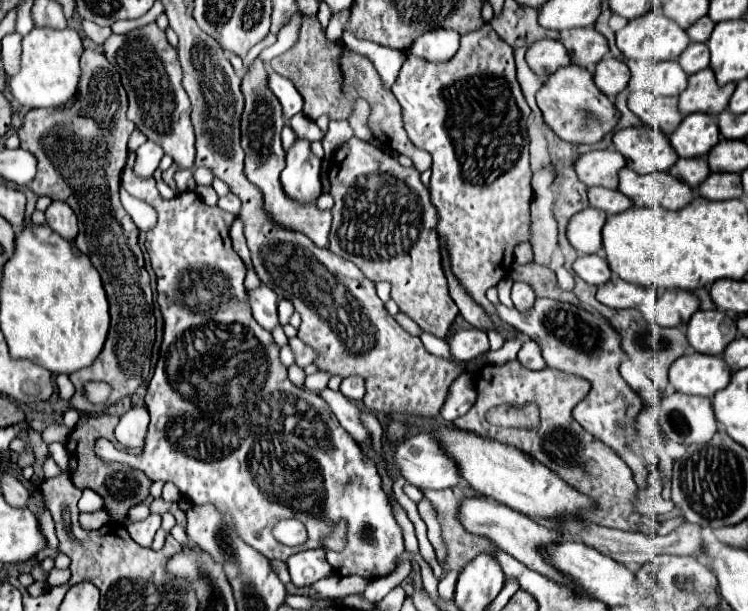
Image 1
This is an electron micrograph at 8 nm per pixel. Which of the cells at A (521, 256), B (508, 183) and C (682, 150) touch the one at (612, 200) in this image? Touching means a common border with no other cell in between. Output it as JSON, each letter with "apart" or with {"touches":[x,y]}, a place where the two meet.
{"A":"apart","B":"apart","C":"apart"}

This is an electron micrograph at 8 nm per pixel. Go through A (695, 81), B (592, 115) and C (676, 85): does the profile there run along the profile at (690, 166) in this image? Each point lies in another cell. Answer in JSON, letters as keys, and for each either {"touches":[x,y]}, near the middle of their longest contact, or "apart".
{"A":"apart","B":"apart","C":"apart"}

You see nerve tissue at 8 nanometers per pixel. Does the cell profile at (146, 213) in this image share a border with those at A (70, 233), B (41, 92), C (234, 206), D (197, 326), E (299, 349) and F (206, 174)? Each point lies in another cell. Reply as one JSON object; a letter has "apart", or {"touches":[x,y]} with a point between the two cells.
{"A":"apart","B":"apart","C":"apart","D":{"touches":[144,202]},"E":"apart","F":"apart"}

